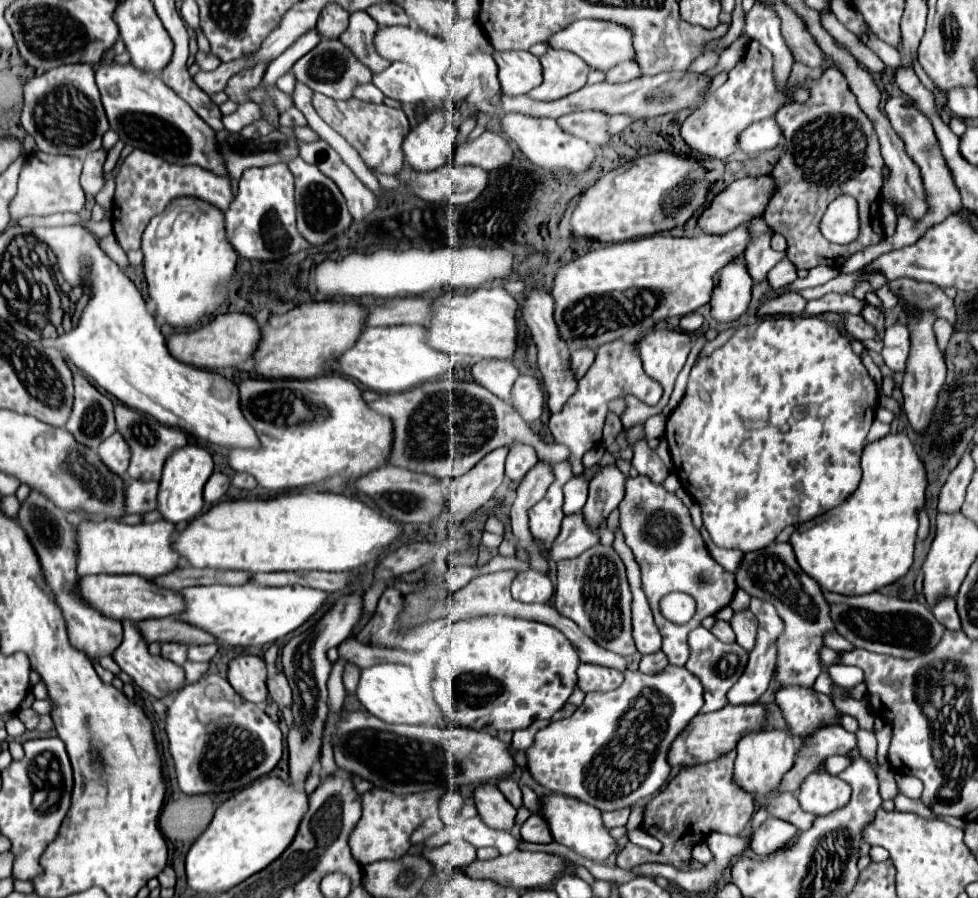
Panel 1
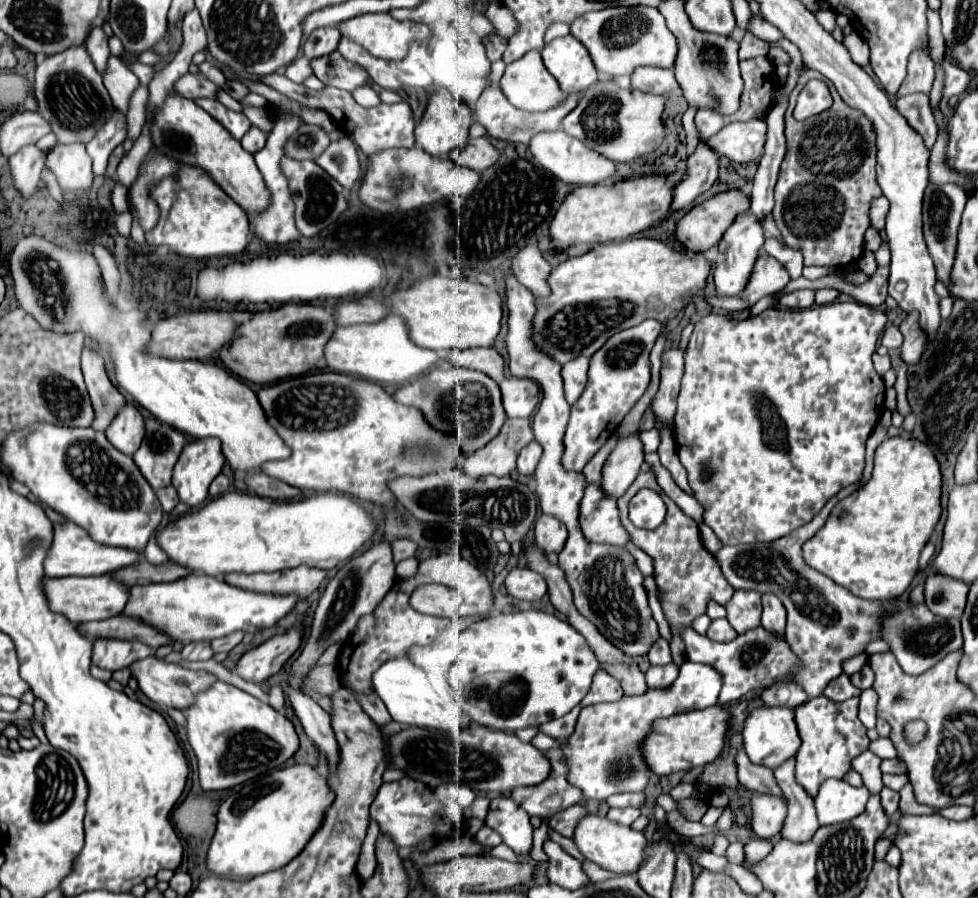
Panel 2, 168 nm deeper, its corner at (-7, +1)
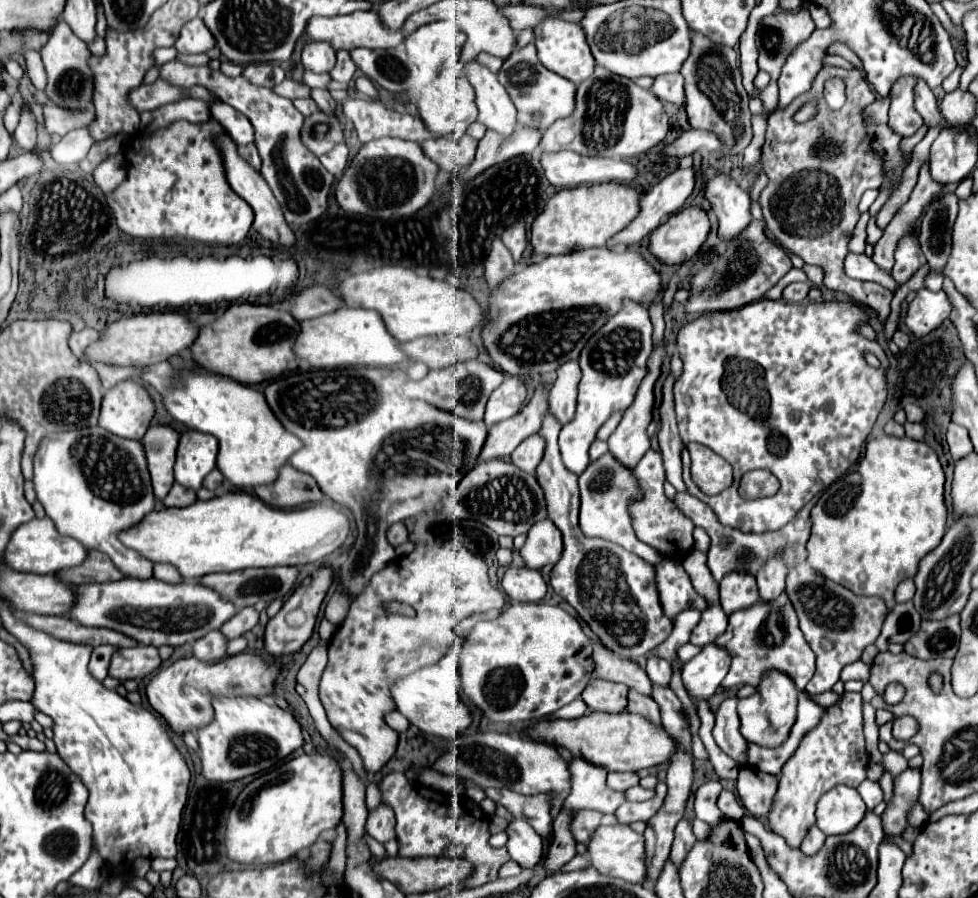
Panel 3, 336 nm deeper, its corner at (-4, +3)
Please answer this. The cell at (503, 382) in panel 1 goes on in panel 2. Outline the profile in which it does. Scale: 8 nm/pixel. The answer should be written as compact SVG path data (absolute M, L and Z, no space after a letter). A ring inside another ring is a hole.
M470 349L470 351L450 351L450 361L464 369L482 371L492 377L496 383L506 379L506 363L504 357L496 349Z

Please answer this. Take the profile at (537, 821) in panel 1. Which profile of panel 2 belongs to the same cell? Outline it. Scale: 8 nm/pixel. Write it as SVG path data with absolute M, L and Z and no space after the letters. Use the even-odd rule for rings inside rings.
M572 805L572 807L568 807L568 809L564 809L564 811L558 811L556 815L552 815L550 821L548 821L548 827L550 827L552 831L564 835L564 837L572 837L574 827L576 827L578 819L582 819L584 813L588 813L584 807Z

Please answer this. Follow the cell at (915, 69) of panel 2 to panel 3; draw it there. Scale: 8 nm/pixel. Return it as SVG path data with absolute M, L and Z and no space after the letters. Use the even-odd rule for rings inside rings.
M919 79L917 87L915 87L915 109L917 113L923 117L923 123L927 127L939 127L939 129L953 129L953 125L949 125L943 115L939 113L937 107L937 99L933 95L933 91L925 85L923 79Z

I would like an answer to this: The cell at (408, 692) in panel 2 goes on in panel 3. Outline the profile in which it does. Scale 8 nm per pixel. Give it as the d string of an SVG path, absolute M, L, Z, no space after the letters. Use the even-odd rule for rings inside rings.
M431 665L431 667L419 669L419 671L403 677L403 679L399 679L393 685L391 695L397 703L397 709L409 719L409 723L419 727L427 735L451 739L451 737L465 733L473 721L471 709L463 703L461 693L459 693L459 671L457 671L457 667L443 669L439 665Z

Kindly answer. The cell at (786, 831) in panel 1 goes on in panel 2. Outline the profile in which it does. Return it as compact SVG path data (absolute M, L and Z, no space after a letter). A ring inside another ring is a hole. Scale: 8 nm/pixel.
M754 795L750 801L750 811L750 825L760 839L770 841L780 835L788 813L784 803L778 803L778 799L770 799L768 795Z

